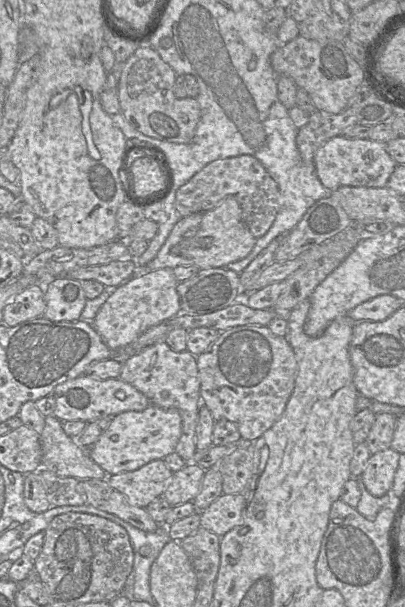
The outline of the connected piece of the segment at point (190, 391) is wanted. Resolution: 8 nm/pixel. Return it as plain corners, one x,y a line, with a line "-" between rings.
165,342
156,343
138,353
123,358
121,374
118,377
144,394
150,404
168,409
177,409
182,418
182,433
175,452
189,463
196,447
196,427
201,405
201,382
197,367
197,356
188,351
176,352

